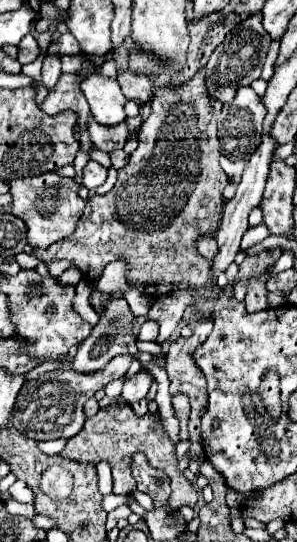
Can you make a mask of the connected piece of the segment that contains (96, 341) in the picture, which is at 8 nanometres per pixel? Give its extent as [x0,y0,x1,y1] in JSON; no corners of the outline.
[72,299,138,373]

